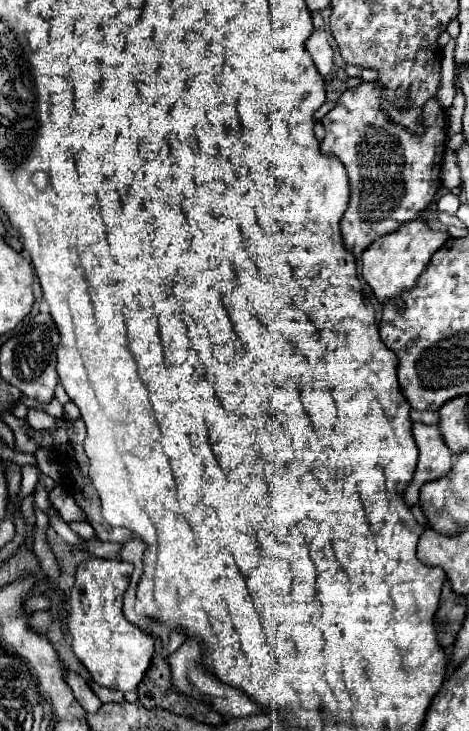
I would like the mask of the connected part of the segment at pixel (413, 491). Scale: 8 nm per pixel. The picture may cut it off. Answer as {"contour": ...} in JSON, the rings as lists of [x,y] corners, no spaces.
{"contour":[[[414,423],[412,433],[414,433],[420,455],[418,455],[416,473],[404,491],[404,503],[408,507],[414,507],[418,503],[420,487],[426,481],[434,481],[434,479],[446,475],[448,469],[452,467],[452,451],[444,445],[436,425]]]}

